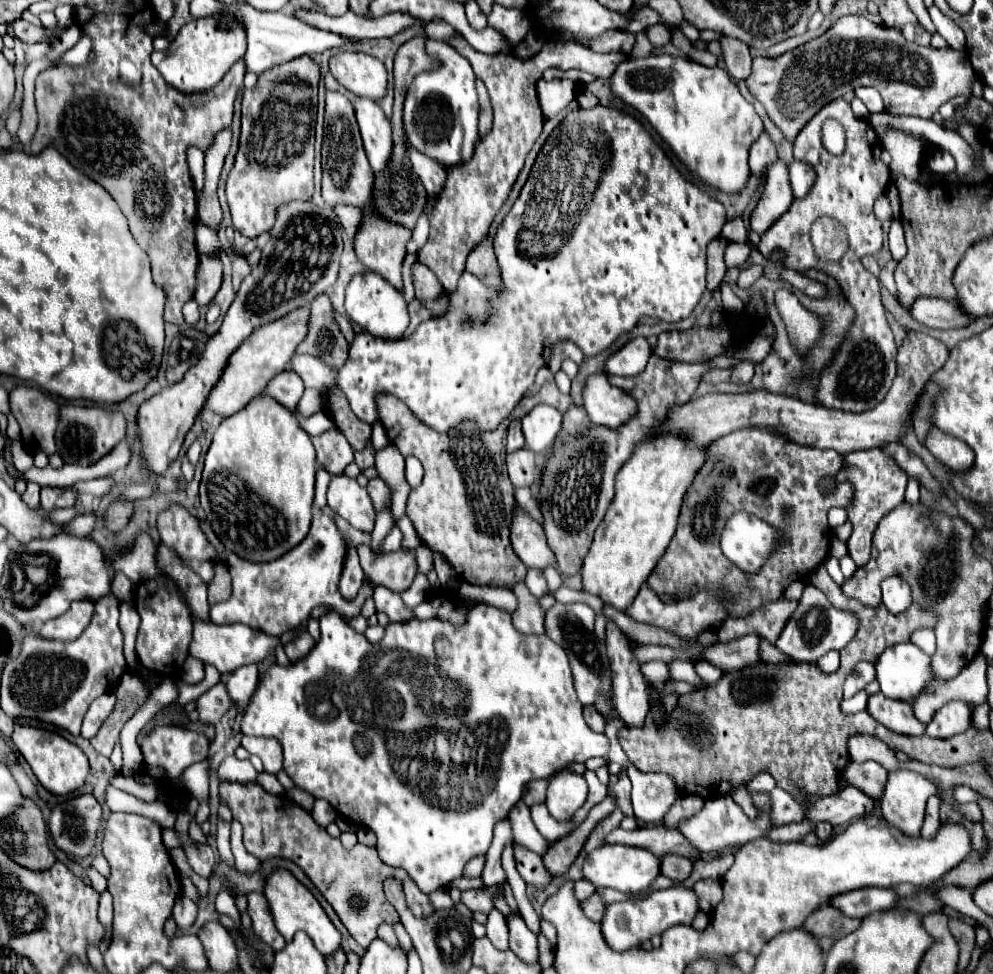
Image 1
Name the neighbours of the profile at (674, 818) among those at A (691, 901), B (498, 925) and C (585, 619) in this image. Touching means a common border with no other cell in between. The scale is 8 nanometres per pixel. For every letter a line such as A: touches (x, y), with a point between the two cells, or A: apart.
A: apart
B: apart
C: apart

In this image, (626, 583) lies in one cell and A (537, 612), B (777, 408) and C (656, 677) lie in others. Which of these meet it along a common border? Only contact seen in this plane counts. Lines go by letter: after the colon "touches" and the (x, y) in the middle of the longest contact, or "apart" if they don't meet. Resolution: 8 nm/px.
A: apart
B: touches (683, 438)
C: apart

